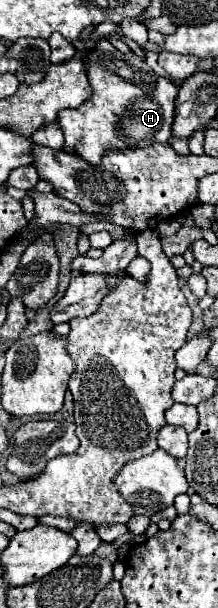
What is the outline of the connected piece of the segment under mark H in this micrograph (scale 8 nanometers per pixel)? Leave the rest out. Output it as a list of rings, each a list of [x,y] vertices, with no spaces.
[[[99,39],[97,45],[83,55],[83,63],[85,63],[89,85],[91,85],[93,93],[77,109],[63,109],[57,115],[57,123],[63,131],[67,147],[71,147],[87,163],[95,165],[101,161],[103,153],[107,153],[111,149],[123,151],[123,149],[149,147],[153,143],[167,143],[169,141],[173,113],[175,113],[175,97],[177,97],[177,85],[173,81],[157,75],[135,53],[117,51],[107,39]]]

